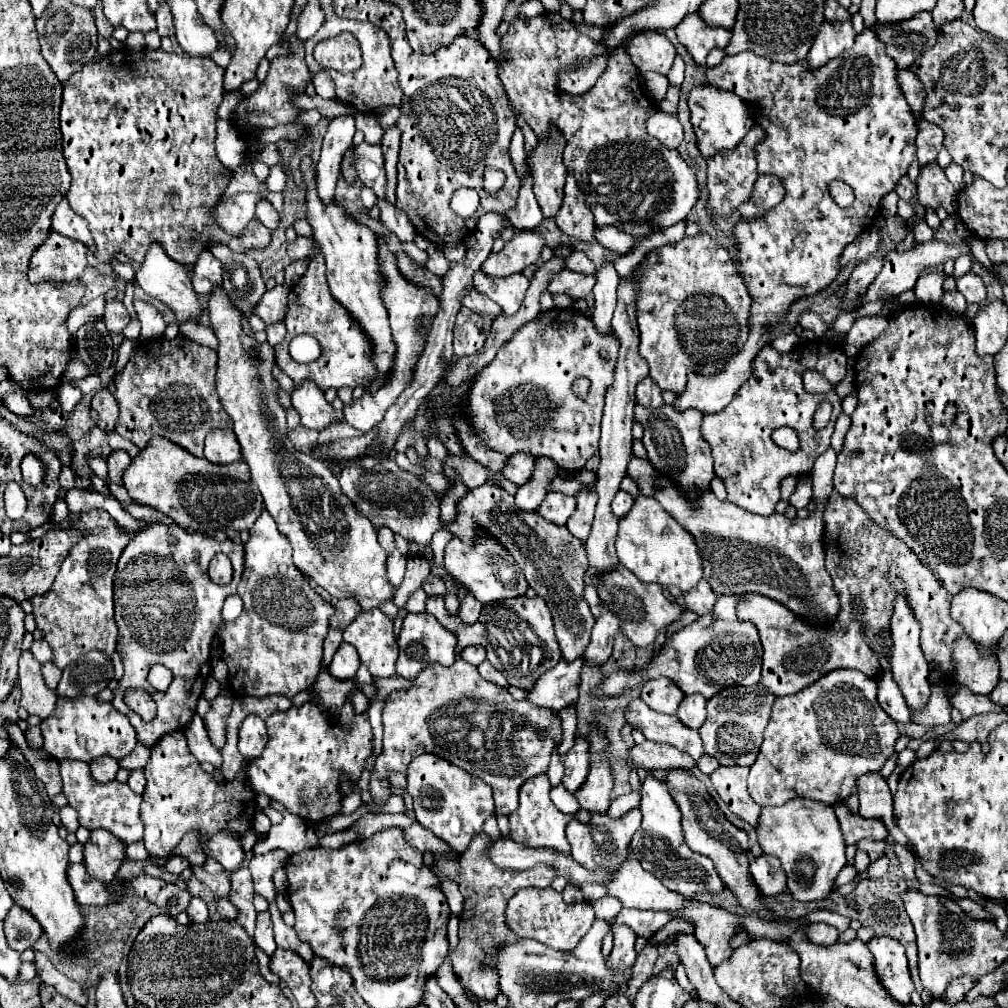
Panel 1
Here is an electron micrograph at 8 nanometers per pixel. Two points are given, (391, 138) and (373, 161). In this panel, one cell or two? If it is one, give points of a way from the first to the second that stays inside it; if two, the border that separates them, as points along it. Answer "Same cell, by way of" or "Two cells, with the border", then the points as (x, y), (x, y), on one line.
Two cells, with the border (380, 145), (384, 155), (384, 166), (387, 178), (386, 200)

